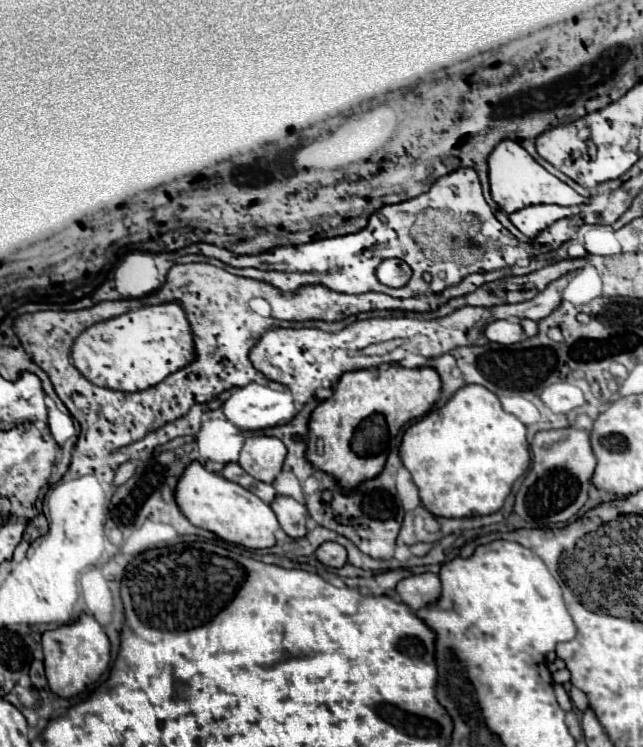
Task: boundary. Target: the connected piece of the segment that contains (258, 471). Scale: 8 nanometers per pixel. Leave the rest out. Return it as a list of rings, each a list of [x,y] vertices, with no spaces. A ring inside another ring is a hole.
[[[249,436],[243,444],[239,464],[247,474],[261,482],[273,482],[281,472],[287,448],[279,438]]]

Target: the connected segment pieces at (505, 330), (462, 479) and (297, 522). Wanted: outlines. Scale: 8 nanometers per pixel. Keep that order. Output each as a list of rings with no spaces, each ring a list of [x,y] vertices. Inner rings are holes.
[[[495,320],[495,322],[491,322],[487,326],[487,330],[485,330],[485,336],[491,342],[499,342],[499,344],[505,344],[505,346],[517,344],[517,342],[521,342],[525,338],[521,324],[519,322],[515,324],[515,322],[509,322],[509,320]]]
[[[463,386],[443,408],[405,430],[399,454],[419,488],[421,504],[433,516],[487,516],[503,506],[513,482],[529,466],[527,428],[501,408],[499,398],[485,386]]]
[[[277,496],[271,504],[281,528],[285,530],[285,534],[289,534],[291,538],[303,538],[303,534],[307,534],[305,522],[307,522],[307,508],[289,498],[289,496]]]

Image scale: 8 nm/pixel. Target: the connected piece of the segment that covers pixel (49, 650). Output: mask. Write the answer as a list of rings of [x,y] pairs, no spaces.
[[[81,614],[73,624],[49,630],[41,638],[43,654],[47,654],[47,682],[49,688],[61,698],[73,698],[81,694],[89,684],[97,682],[111,662],[111,644],[99,622],[93,616]]]

